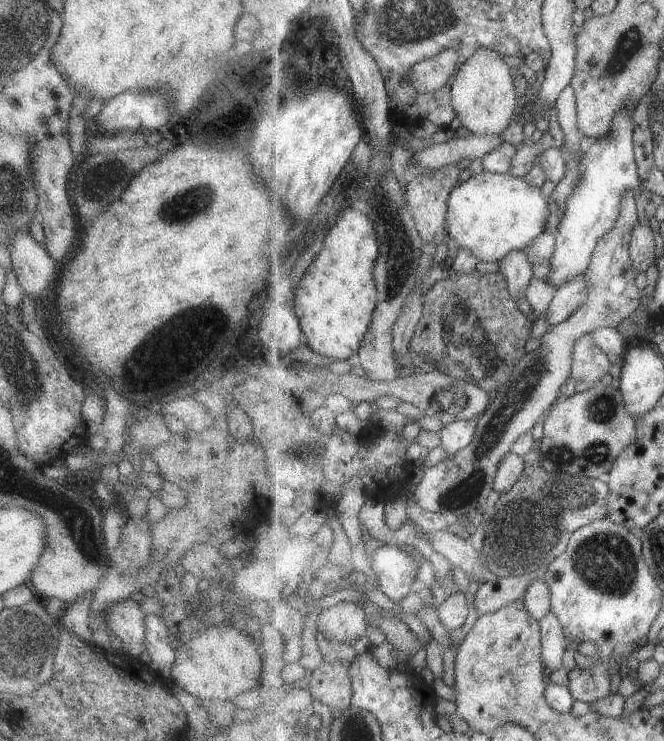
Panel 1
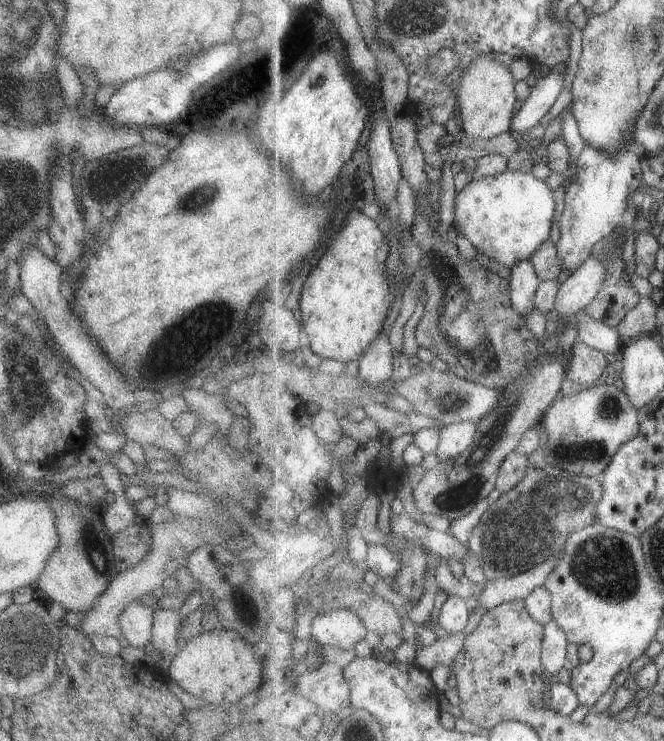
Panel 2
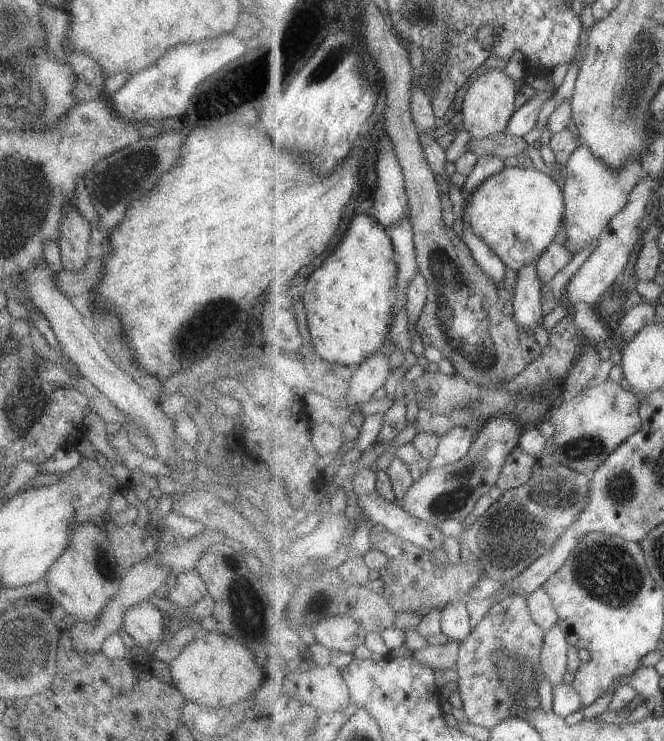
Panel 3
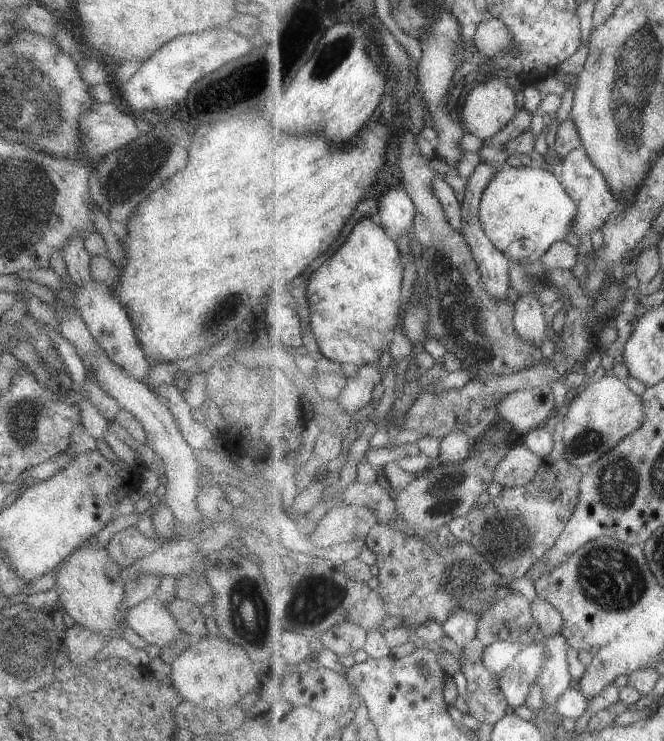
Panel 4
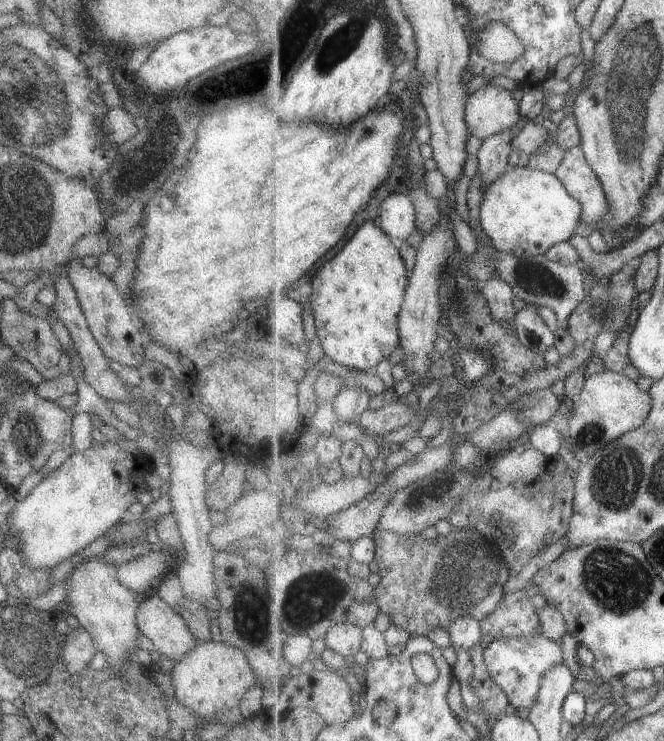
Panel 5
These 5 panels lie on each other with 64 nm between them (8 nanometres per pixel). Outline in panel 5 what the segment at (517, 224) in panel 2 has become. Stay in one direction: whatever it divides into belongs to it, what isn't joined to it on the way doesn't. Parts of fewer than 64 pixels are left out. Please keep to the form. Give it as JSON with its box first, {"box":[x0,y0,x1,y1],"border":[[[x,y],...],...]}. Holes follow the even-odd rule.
{"box":[480,167,583,256],"border":[[[512,167],[484,194],[480,221],[495,249],[507,254],[543,256],[556,244],[571,240],[582,229],[583,205],[565,188],[557,173]]]}

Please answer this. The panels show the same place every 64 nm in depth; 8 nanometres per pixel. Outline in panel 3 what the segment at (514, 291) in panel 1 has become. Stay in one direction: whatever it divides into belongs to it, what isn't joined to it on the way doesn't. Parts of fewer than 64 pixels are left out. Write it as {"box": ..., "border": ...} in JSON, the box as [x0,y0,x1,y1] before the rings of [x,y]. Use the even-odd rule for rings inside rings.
{"box":[514,262,545,332],"border":[[[535,262],[523,266],[516,276],[514,310],[519,328],[523,332],[535,332],[545,316],[539,290],[541,281]]]}

